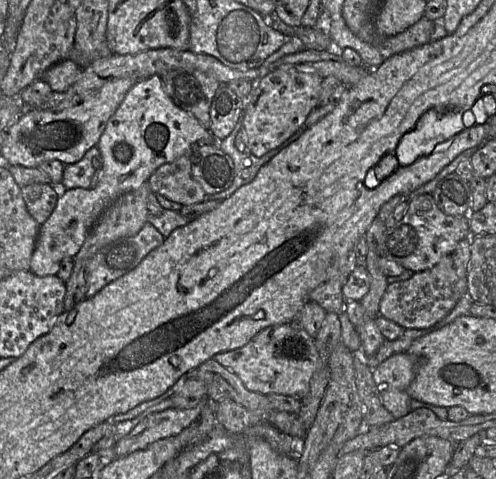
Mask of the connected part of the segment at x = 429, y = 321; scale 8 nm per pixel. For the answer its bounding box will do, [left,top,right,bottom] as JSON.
[379,255,467,329]

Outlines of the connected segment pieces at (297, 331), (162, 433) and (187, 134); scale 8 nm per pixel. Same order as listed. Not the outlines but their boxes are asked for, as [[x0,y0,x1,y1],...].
[[213,323,320,400],[113,402,203,457],[29,75,210,277]]

